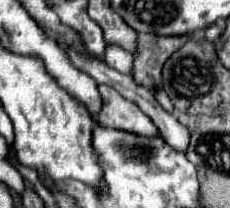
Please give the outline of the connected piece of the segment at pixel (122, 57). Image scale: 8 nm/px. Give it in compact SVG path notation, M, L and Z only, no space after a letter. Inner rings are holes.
M111 44L111 46L107 46L107 48L105 48L105 56L103 56L103 60L105 60L105 64L107 64L107 66L115 68L117 72L123 72L123 74L131 76L133 56L131 56L127 50L119 48L117 44Z

